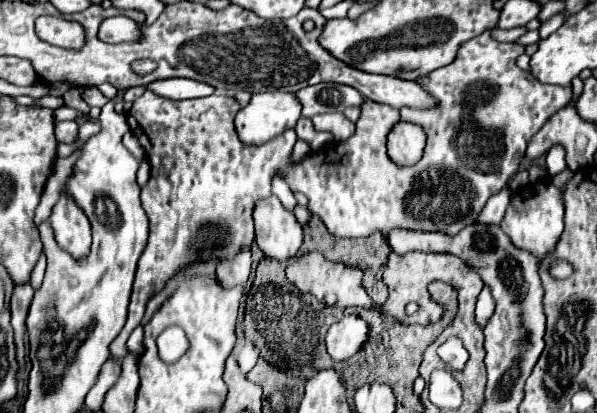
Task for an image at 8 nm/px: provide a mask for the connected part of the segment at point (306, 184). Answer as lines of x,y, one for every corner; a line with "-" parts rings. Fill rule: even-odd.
486,31
486,35
480,35
480,37
474,37
466,43
460,45
458,49
458,55
456,59
446,65
446,67
440,67
440,69
434,69
432,73
424,75
418,79
418,85
430,93
430,87
432,87
432,97
436,99
436,105
430,107
430,109
414,109
414,107
404,107
400,111
400,117
404,121
414,121
418,123
422,129
424,129
427,139
426,146
423,151
422,161
418,161
416,165
412,167
398,167
396,163
392,163
392,159
386,155
386,135
388,131
392,129
392,125
396,123
396,111
394,107
386,105
386,103
374,103
370,99
364,101
362,105
362,115
356,123
356,133
352,137
348,137
346,141
332,141
330,145
322,147
320,151
316,153
310,153
306,155
302,161
292,161
292,147
296,143
296,131
294,129
288,129
284,131
282,135
278,135
276,139
270,139
268,143
264,145
252,145
252,147
246,147
238,135
236,135
236,129
234,129
234,115
236,111
240,109
238,101
230,95
208,95
208,97
198,97
198,99
182,99
182,101
174,101
174,99
166,99
166,97
160,97
156,95
154,91
146,91
140,99
134,101
132,109
128,111
128,125
132,129
134,135
138,135
140,143
144,145
146,149
146,159
152,167
150,171
150,179
148,183
142,187
142,207
150,219
150,237
148,237
148,245
138,261
138,271
136,271
136,279
134,279
134,289
132,289
132,297
130,297
130,305
128,305
128,321
126,321
122,331
115,338
110,345
110,351
116,359
124,357
127,354
126,343
130,336
130,333
140,325
142,317
144,317
144,309
146,309
146,303
150,297
154,297
156,293
160,293
164,287
166,287
166,281
172,279
180,269
188,267
188,265
194,265
194,263
204,263
204,261
210,261
210,259
234,259
242,249
250,249
252,241
254,241
254,221
252,221
252,211
254,211
254,205
258,199
266,199
272,195
272,179
274,177
282,177
288,187
296,193
304,193
308,197
308,207
312,211
312,215
318,215
324,225
328,227
328,231
334,235
334,237
368,237
372,235
374,231
380,231
382,235
390,233
392,229
410,229
410,231
442,231
442,233
448,233
448,235
456,235
460,229
464,229
466,225
472,225
476,219
478,219
478,213
482,211
484,203
488,201
488,197
492,197
494,193
498,193
502,187
508,185
510,181
510,175
514,175
514,165
518,167
524,153
526,153
526,147
528,147
528,141
532,139
532,135
536,135
536,131
540,131
540,127
550,119
550,115
554,115
560,107
568,105
570,99
572,99
572,87
560,87
560,85
546,85
546,83
540,83
532,73
528,71
522,71
518,65
516,65
516,57
524,53
524,47
522,45
516,45
516,43
500,43
500,41
494,41
490,37
490,31

